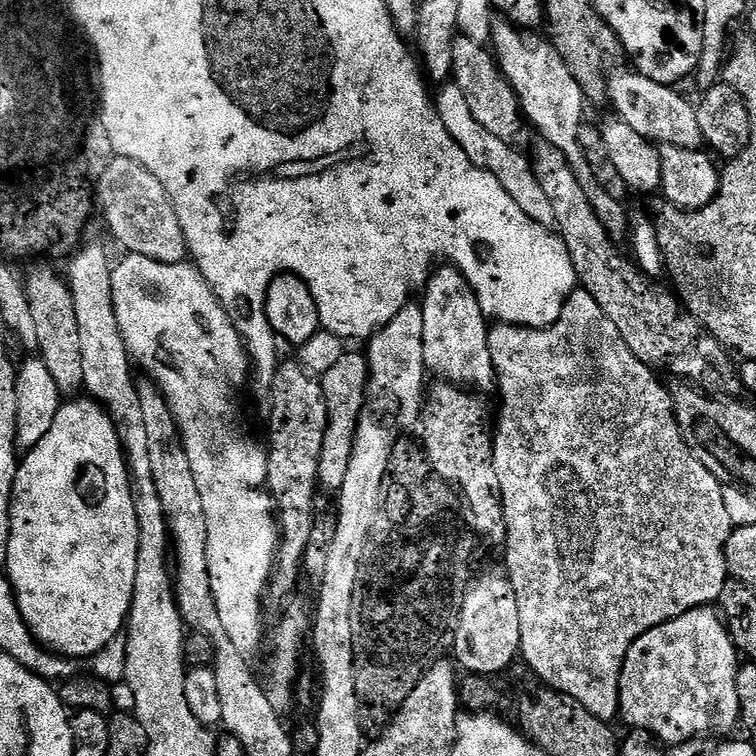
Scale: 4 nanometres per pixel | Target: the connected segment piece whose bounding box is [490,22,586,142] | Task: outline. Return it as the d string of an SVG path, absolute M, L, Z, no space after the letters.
M511 22L493 23L492 37L490 39L490 48L496 57L496 63L504 76L512 81L512 88L516 91L516 96L520 99L522 111L527 119L540 130L544 136L543 139L548 142L564 142L560 140L576 140L579 141L582 136L580 127L584 124L584 108L586 109L586 101L584 99L584 91L582 86L578 86L578 82L574 78L574 74L570 70L570 66L566 66L566 62L562 58L562 54L558 54L558 50L547 39L544 40L540 34L533 34L528 30L521 30Z

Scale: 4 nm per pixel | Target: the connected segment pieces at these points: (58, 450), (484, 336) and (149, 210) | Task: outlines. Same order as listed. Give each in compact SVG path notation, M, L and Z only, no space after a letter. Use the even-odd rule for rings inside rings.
M91 398L61 403L54 426L19 461L12 483L6 571L33 636L58 656L91 658L125 631L138 570L138 518L124 447L108 411Z
M440 266L423 285L422 358L425 369L441 381L465 390L488 394L496 388L494 358L490 358L489 317L484 315L475 290L457 268ZM440 268L440 269L439 269Z
M117 155L108 163L108 169L100 176L98 204L104 207L104 220L112 236L125 249L125 253L137 252L151 260L167 264L181 263L189 255L188 240L180 228L178 214L171 202L166 202L162 182L150 174L138 162Z

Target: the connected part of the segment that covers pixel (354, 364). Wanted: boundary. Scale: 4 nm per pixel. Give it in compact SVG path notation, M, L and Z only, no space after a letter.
M349 351L329 372L323 373L326 385L326 402L328 403L328 425L326 438L322 442L320 459L320 484L323 487L339 490L346 478L350 466L354 436L358 426L360 411L364 408L364 397L368 394L368 358L367 355Z

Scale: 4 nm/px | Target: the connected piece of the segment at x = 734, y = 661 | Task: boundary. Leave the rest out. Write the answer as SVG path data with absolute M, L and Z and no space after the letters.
M712 606L690 610L662 626L646 630L646 634L630 646L620 679L620 716L629 724L629 729L643 732L664 746L711 736L724 738L720 736L734 731L741 723L736 685L741 663L721 613Z

